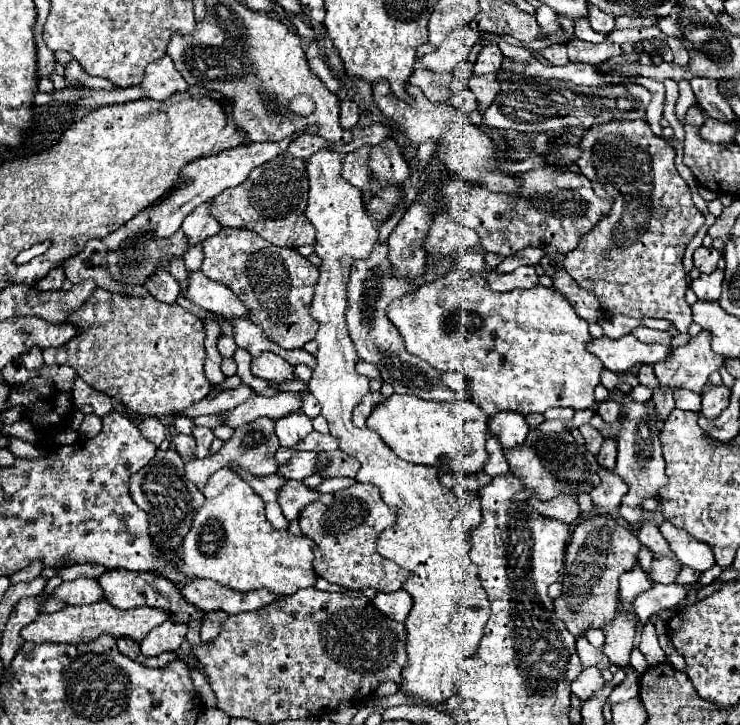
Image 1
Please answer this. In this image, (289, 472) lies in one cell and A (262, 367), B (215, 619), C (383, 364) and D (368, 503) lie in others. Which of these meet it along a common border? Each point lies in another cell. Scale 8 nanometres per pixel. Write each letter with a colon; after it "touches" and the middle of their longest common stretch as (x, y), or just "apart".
A: apart
B: apart
C: apart
D: apart

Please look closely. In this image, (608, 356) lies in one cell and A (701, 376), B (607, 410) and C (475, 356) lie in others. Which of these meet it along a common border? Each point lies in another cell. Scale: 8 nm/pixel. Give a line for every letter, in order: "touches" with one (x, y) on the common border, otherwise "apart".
A: touches (664, 359)
B: apart
C: touches (594, 353)

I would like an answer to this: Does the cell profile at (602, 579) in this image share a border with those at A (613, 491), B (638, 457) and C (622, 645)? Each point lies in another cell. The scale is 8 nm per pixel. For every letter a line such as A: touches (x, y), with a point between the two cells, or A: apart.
A: touches (606, 514)
B: touches (623, 522)
C: touches (613, 616)

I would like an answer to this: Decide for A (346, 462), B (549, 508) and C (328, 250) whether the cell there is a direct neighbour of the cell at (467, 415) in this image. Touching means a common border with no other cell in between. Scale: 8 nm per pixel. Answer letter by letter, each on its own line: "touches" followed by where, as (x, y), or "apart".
A: apart
B: apart
C: touches (397, 454)

